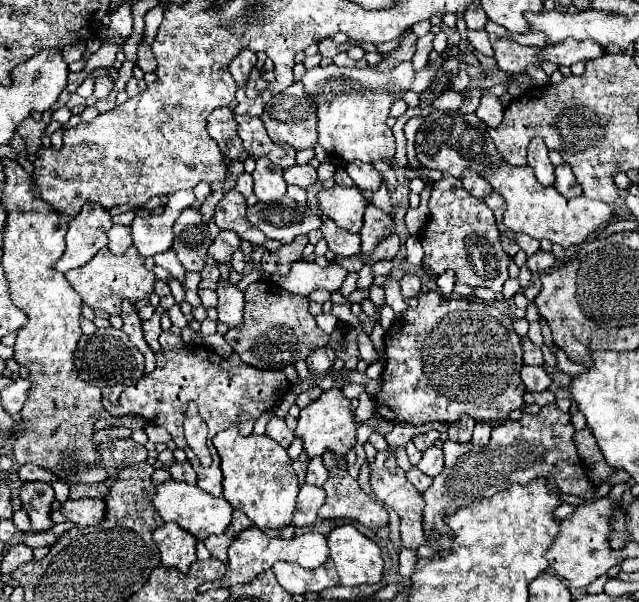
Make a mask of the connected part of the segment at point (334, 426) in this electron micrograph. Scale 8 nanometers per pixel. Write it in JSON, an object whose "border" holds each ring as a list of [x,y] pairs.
{"border":[[[328,389],[316,401],[312,401],[308,407],[300,411],[294,435],[298,435],[304,441],[304,451],[308,453],[308,457],[318,457],[326,449],[332,451],[336,457],[344,457],[356,443],[356,429],[358,425],[354,423],[350,399],[344,397],[342,389]]]}

